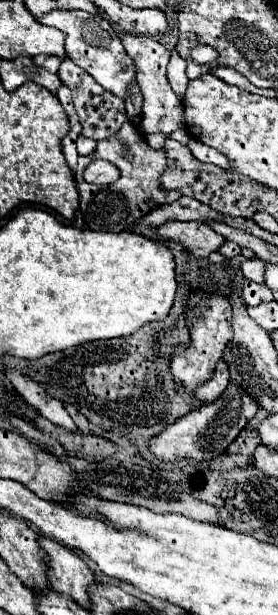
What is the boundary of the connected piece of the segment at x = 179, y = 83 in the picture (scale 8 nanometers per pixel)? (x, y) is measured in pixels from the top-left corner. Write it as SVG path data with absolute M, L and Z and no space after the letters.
M171 51L170 65L168 65L168 81L174 89L174 93L180 97L184 95L188 85L188 77L186 74L186 65L188 61L178 57L176 51Z

